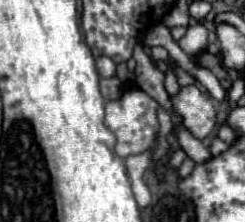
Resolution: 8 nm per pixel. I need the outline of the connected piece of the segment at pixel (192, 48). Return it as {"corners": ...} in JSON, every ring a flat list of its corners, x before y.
{"corners":[[193,24,187,28,187,34,179,40,181,50,185,50,191,56,197,56,207,50,207,30,203,24]]}

